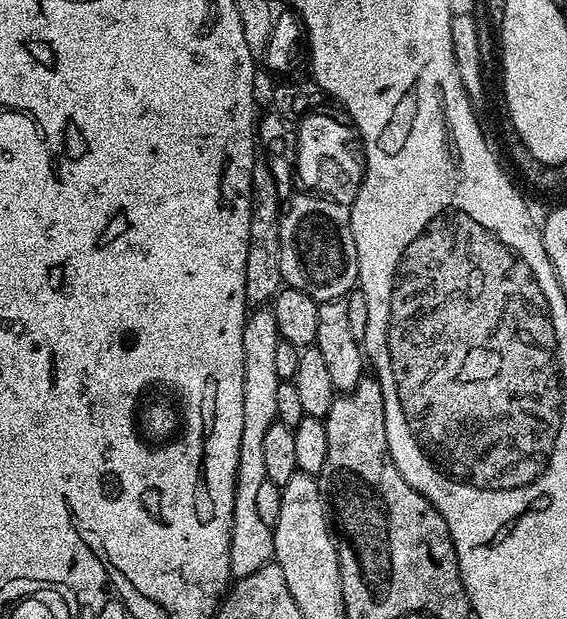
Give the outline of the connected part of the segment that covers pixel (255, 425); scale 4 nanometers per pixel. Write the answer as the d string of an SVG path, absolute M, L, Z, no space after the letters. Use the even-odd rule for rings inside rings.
M257 306L245 317L243 330L243 440L239 442L239 468L235 478L235 506L229 543L229 575L240 578L253 574L273 560L273 530L256 510L257 491L266 480L263 437L268 427L278 423L278 389L281 379L275 371L275 346L281 341L272 307Z

